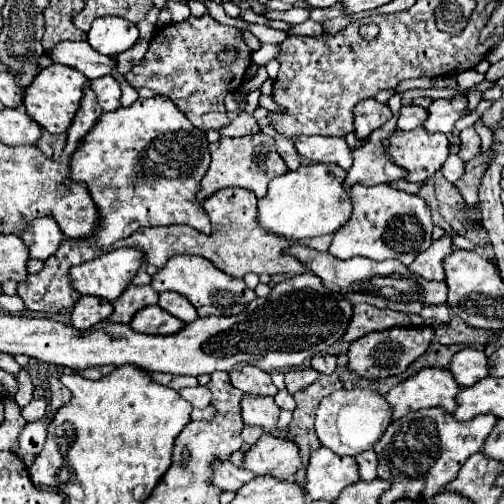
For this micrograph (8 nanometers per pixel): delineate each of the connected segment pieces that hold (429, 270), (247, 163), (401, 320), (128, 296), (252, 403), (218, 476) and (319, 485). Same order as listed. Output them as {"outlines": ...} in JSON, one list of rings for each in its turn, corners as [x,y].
{"outlines":[[[[449,236],[435,240],[425,252],[421,252],[411,264],[409,270],[425,280],[445,280],[443,274],[443,258],[453,252],[453,244]]],[[[263,132],[251,134],[251,136],[241,136],[241,138],[219,138],[219,142],[211,144],[211,166],[207,174],[201,180],[199,188],[199,202],[209,198],[213,192],[235,186],[235,188],[245,188],[251,190],[257,198],[263,198],[267,194],[267,184],[275,178],[287,172],[285,162],[275,150],[275,140]]],[[[359,304],[359,306],[353,306],[353,316],[351,316],[351,322],[347,324],[343,340],[355,342],[369,332],[385,330],[391,326],[407,326],[407,324],[409,324],[409,316],[403,312],[393,312],[387,308],[379,310],[375,306]]],[[[129,284],[123,294],[113,302],[115,306],[115,312],[111,314],[111,322],[121,322],[121,324],[129,324],[131,318],[145,306],[151,306],[151,304],[157,304],[159,300],[159,294],[149,286],[149,284],[143,284],[143,286],[135,286],[135,284]]],[[[245,394],[241,400],[241,410],[243,410],[243,422],[245,424],[261,426],[269,434],[277,432],[277,420],[279,420],[281,410],[275,404],[273,396]]],[[[217,462],[211,482],[221,490],[239,490],[243,484],[251,482],[253,478],[255,474],[251,474],[249,470],[241,470],[231,462]]],[[[319,448],[311,454],[307,466],[305,490],[311,500],[333,502],[343,488],[359,482],[359,466],[355,458],[337,456],[327,448]]]]}

